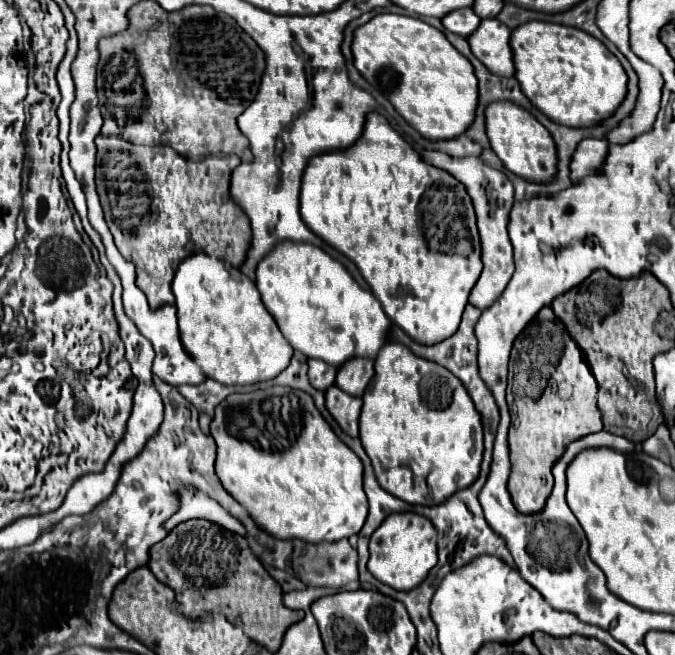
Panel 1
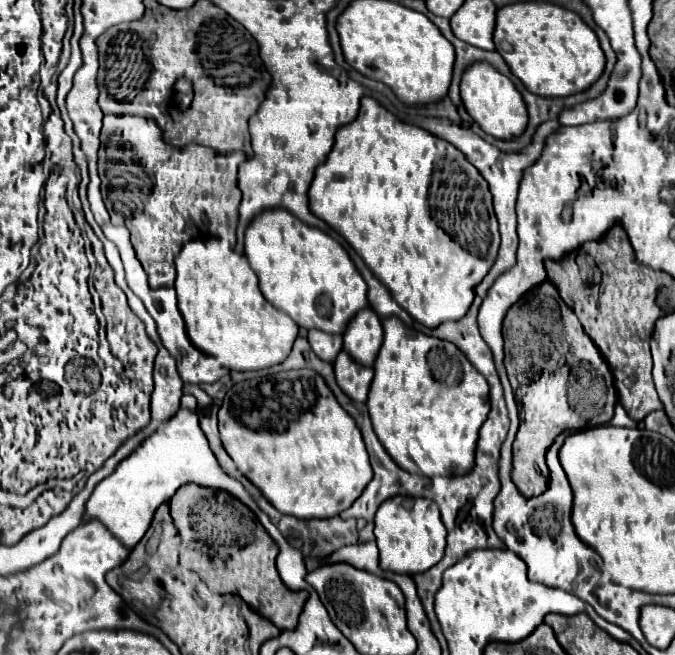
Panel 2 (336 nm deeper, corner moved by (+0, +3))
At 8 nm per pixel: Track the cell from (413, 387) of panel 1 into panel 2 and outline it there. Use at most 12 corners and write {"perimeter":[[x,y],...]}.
{"perimeter":[[386,317],[368,411],[424,477],[474,467],[486,379]]}

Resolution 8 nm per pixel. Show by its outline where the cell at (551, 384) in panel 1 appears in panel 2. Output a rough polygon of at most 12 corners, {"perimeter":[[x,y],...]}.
{"perimeter":[[544,281],[504,319],[522,389],[512,481],[546,491],[566,429],[606,425],[618,391]]}

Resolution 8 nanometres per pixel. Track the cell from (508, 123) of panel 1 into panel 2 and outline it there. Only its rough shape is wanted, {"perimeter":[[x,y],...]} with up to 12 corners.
{"perimeter":[[478,61],[460,97],[480,129],[518,137],[528,123],[514,83]]}

